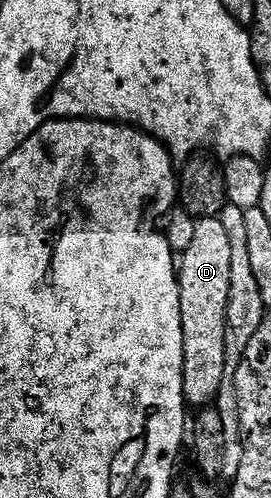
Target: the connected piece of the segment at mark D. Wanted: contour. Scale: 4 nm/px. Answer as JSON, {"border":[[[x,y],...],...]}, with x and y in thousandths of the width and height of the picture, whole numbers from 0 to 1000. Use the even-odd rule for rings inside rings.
{"border":[[[749,434],[723,444],[705,494],[664,508],[668,637],[675,639],[675,783],[683,809],[738,823],[790,809],[815,769],[834,769],[830,631],[852,570],[852,484],[812,438]]]}

